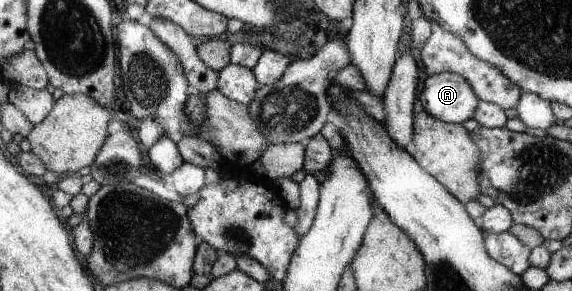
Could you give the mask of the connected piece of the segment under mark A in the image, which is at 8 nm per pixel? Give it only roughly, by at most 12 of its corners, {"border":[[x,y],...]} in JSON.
{"border":[[423,75],[417,99],[430,116],[458,124],[480,102],[465,78]]}

